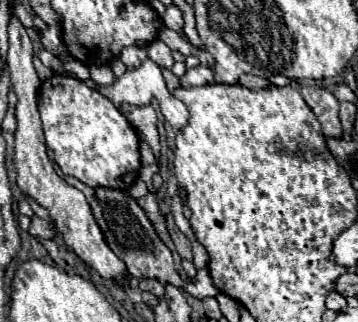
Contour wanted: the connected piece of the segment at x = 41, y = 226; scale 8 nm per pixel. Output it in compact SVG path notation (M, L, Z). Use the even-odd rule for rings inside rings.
M32 217L32 225L30 225L30 231L28 231L30 235L34 235L36 239L52 239L54 237L54 229L46 223L46 221L42 221L40 217Z

